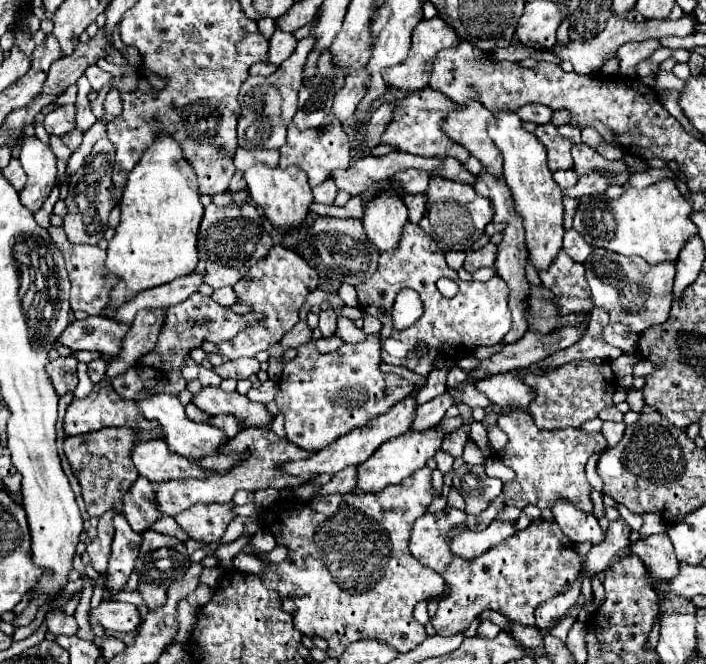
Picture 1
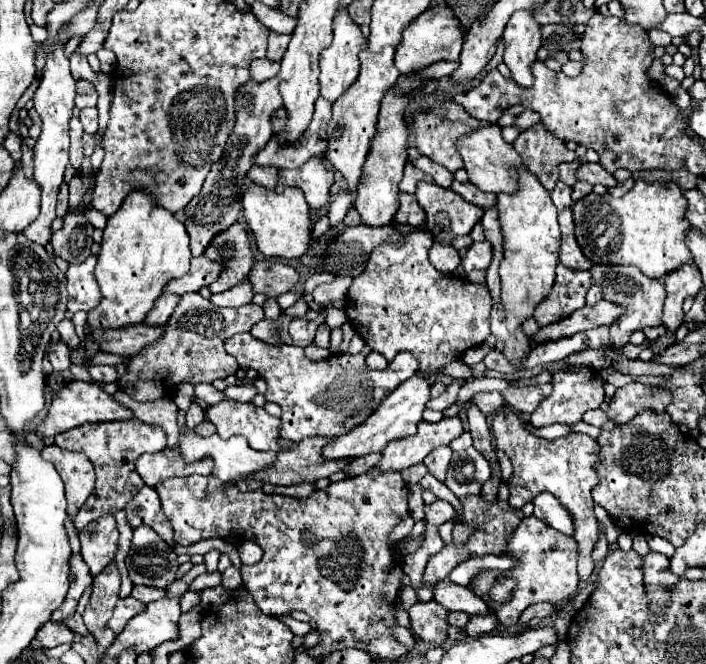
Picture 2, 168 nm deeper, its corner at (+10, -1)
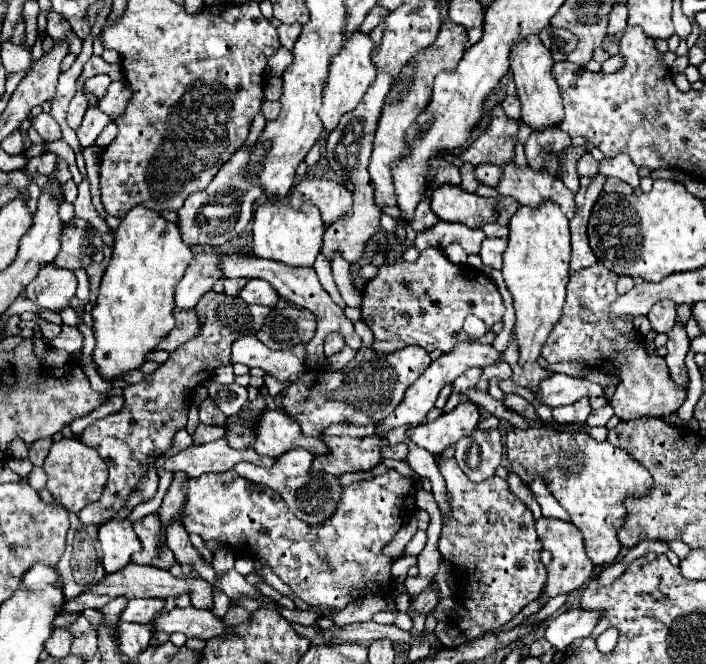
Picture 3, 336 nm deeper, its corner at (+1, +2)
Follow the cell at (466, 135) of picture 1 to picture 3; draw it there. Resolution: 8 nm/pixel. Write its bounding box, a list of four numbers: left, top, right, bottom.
[497,164,575,218]

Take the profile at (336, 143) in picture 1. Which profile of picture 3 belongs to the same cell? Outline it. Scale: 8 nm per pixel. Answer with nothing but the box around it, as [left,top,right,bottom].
[289,178,351,226]

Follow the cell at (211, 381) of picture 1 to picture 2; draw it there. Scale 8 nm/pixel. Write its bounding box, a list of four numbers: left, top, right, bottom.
[194,383,224,405]

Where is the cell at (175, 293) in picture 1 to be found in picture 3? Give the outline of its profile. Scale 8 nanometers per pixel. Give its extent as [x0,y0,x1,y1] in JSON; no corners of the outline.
[221,254,362,368]

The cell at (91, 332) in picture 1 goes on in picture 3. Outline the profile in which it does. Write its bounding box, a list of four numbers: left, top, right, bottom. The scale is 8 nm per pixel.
[157,310,199,352]

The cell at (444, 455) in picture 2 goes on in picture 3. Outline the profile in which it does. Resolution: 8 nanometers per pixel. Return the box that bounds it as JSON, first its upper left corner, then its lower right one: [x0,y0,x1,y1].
[437,458,547,638]

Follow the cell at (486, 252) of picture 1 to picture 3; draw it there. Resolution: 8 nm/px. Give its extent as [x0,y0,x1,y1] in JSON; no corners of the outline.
[481,238,507,270]

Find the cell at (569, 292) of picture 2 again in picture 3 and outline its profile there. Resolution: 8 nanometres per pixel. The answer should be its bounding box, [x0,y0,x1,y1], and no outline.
[541,264,687,420]

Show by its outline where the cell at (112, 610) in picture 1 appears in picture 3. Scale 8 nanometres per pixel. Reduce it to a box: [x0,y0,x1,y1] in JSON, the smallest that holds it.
[121,598,165,624]

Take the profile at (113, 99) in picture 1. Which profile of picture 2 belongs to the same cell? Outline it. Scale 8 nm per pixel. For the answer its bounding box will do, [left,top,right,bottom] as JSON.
[80,107,98,133]

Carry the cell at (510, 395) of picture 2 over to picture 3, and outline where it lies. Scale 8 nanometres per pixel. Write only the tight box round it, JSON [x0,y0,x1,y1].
[537,374,605,408]

